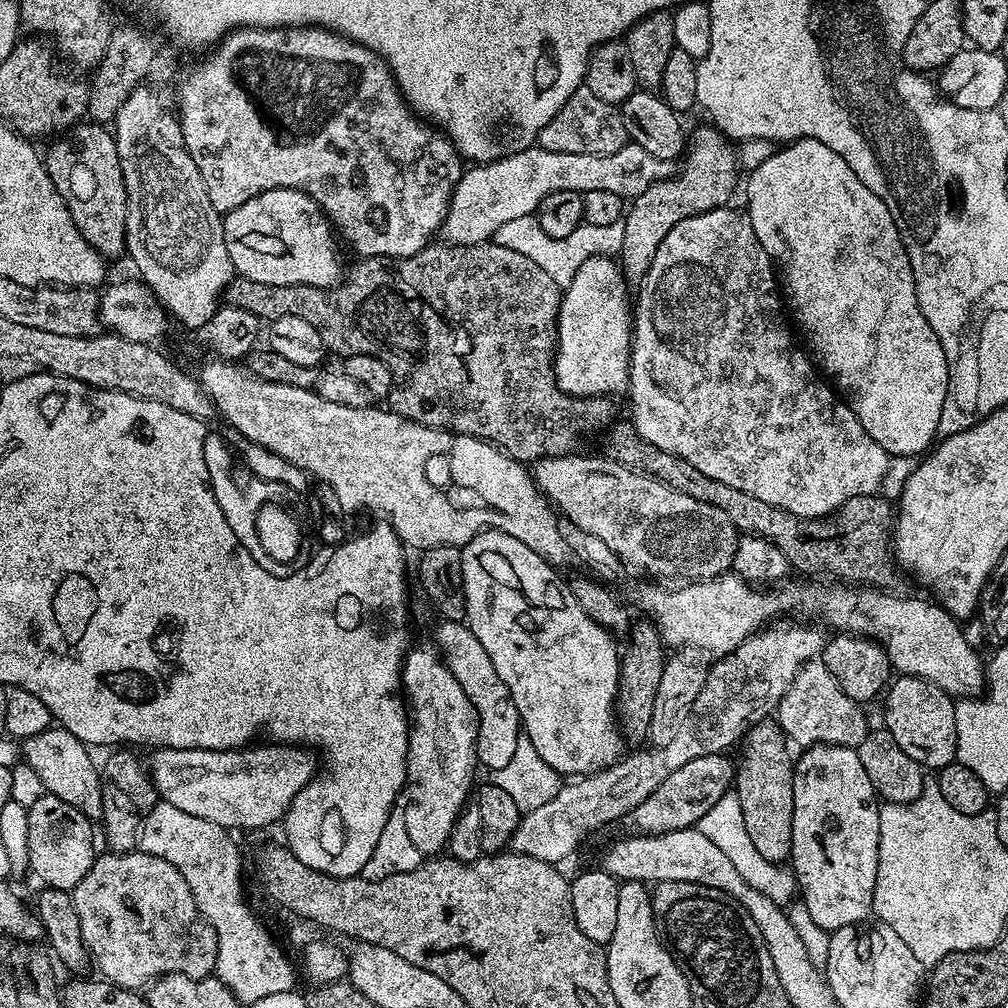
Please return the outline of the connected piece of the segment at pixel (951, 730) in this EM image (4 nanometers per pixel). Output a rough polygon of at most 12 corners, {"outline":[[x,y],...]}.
{"outline":[[897,675],[883,727],[925,770],[956,760],[956,700]]}

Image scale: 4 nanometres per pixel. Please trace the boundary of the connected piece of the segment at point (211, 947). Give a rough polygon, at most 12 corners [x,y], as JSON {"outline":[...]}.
{"outline":[[97,855],[72,889],[103,979],[206,978],[218,938],[186,878]]}

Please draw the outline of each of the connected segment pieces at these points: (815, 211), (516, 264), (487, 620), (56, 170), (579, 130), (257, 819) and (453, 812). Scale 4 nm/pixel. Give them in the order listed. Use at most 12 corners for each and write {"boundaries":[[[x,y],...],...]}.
{"boundaries":[[[801,138],[746,215],[819,371],[889,457],[948,353],[886,202]],[[495,242],[233,279],[262,322],[370,354],[406,420],[513,460],[618,419],[552,361],[562,288]],[[510,534],[460,548],[467,626],[564,778],[616,763],[622,652]],[[81,122],[45,151],[79,233],[125,251],[113,133]],[[587,86],[542,126],[539,147],[614,154],[629,139],[617,105]],[[307,747],[155,749],[159,799],[225,830],[279,823]],[[431,643],[400,669],[410,709],[402,811],[421,854],[449,843],[482,736]]]}

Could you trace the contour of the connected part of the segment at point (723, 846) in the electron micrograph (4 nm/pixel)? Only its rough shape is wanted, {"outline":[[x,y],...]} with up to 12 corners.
{"outline":[[734,792],[696,828],[722,850],[754,890],[781,906],[795,873],[755,849]]}

